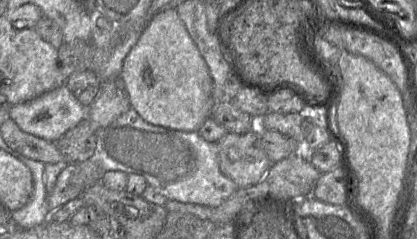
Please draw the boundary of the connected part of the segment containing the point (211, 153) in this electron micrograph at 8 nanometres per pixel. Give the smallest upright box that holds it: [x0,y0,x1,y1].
[93,107,238,207]

